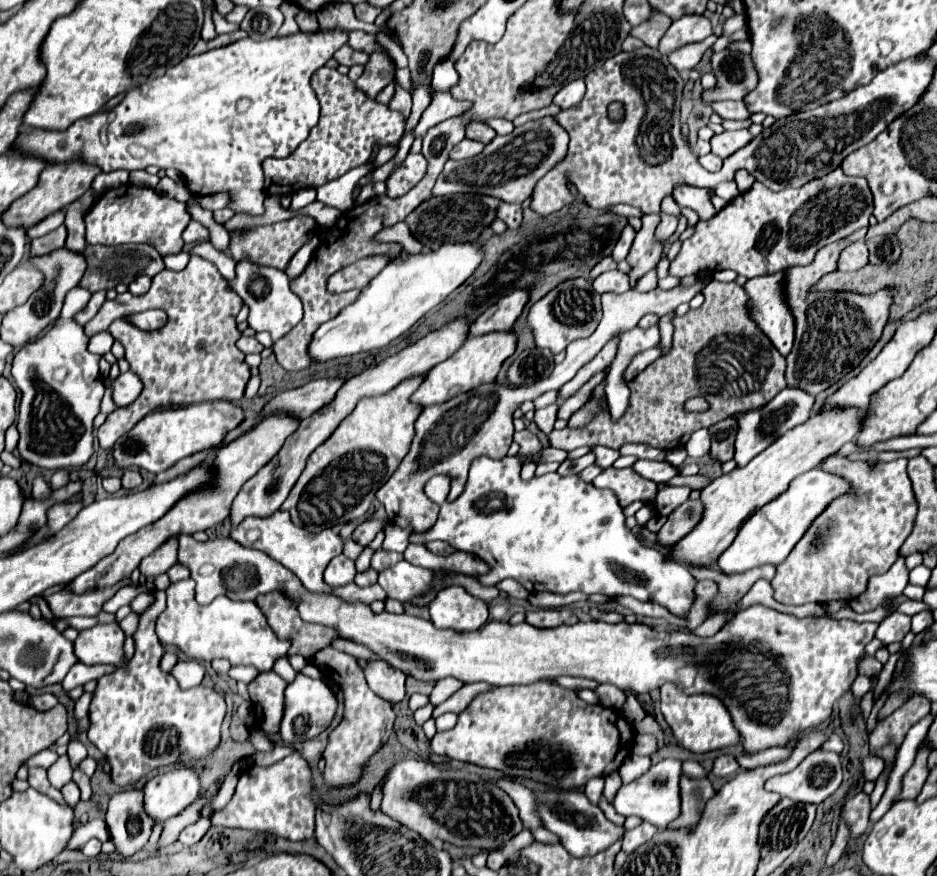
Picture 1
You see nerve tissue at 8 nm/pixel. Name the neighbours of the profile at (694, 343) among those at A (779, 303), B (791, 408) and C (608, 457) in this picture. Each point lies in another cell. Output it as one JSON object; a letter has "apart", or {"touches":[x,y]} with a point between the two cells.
{"A":{"touches":[759,327]},"B":{"touches":[762,405]},"C":{"touches":[606,447]}}

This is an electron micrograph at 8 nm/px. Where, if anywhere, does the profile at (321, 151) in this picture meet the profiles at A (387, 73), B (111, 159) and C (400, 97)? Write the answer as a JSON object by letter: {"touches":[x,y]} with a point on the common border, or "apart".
{"A":{"touches":[363,91]},"B":{"touches":[305,138]},"C":{"touches":[397,111]}}

